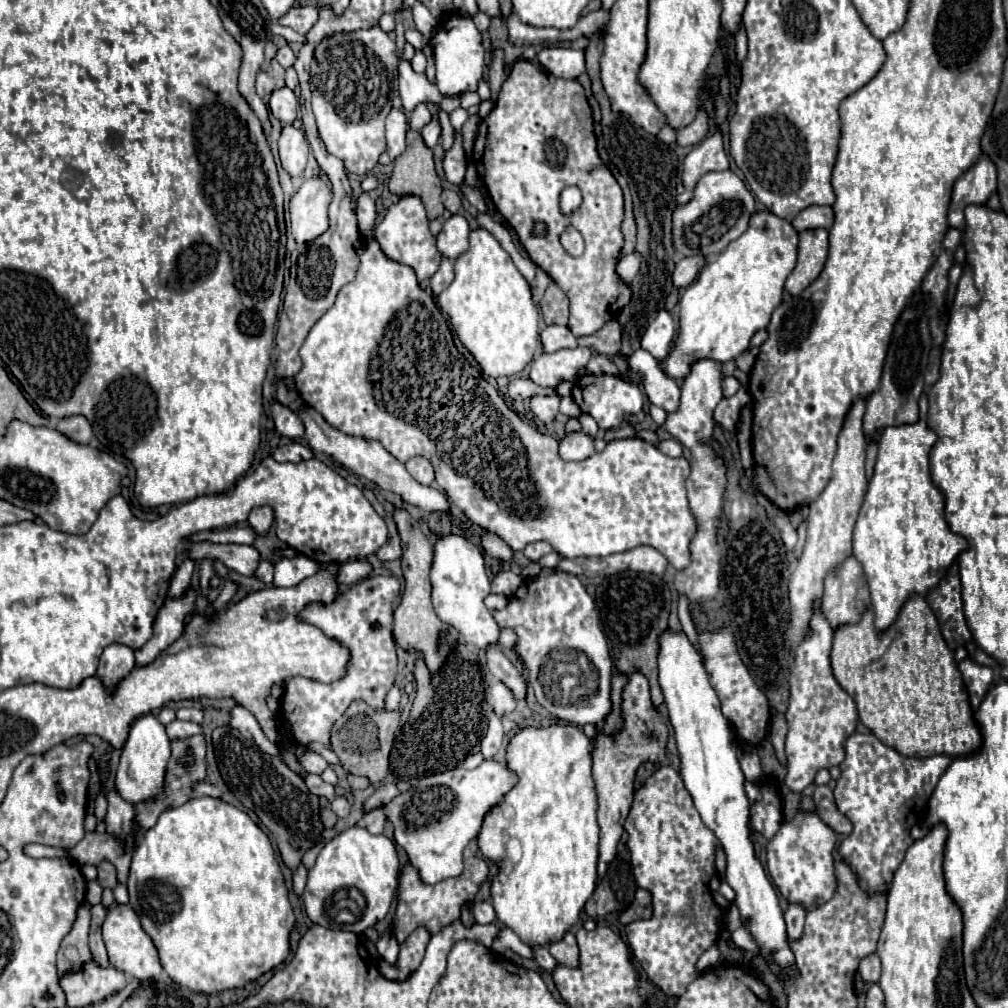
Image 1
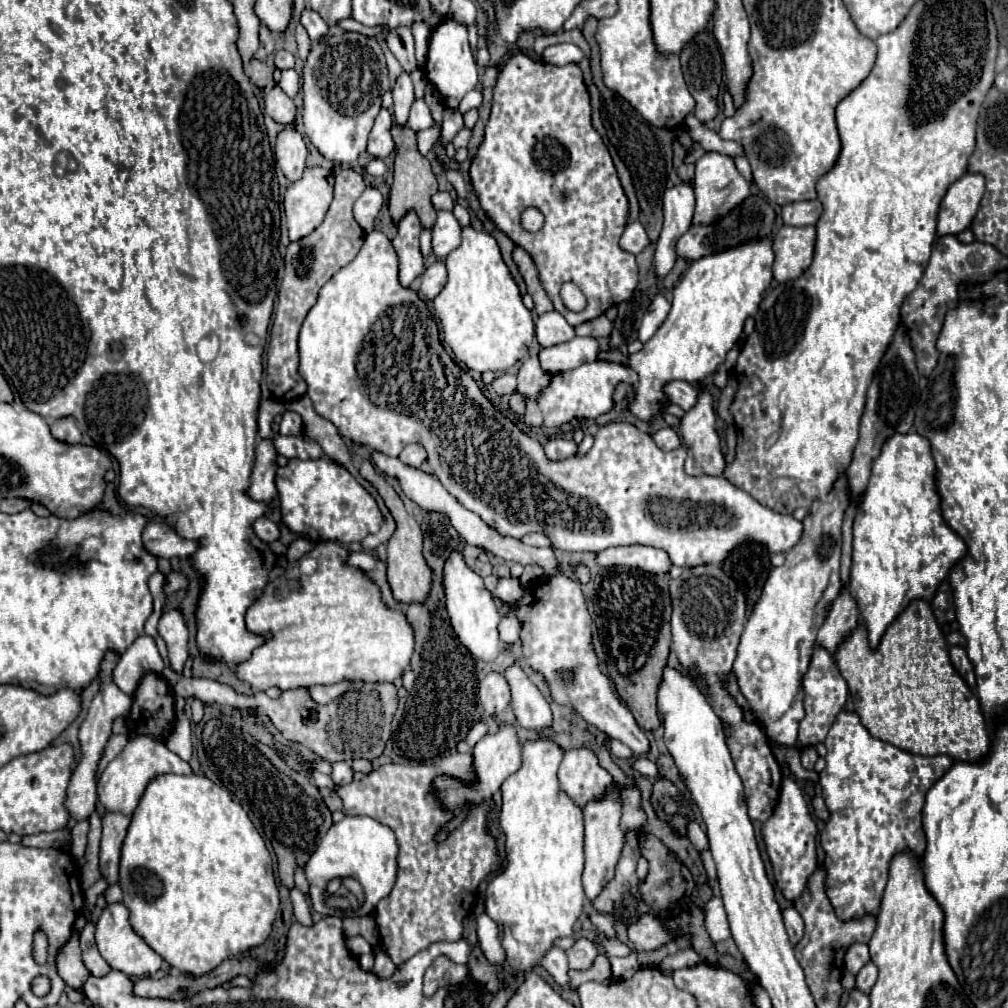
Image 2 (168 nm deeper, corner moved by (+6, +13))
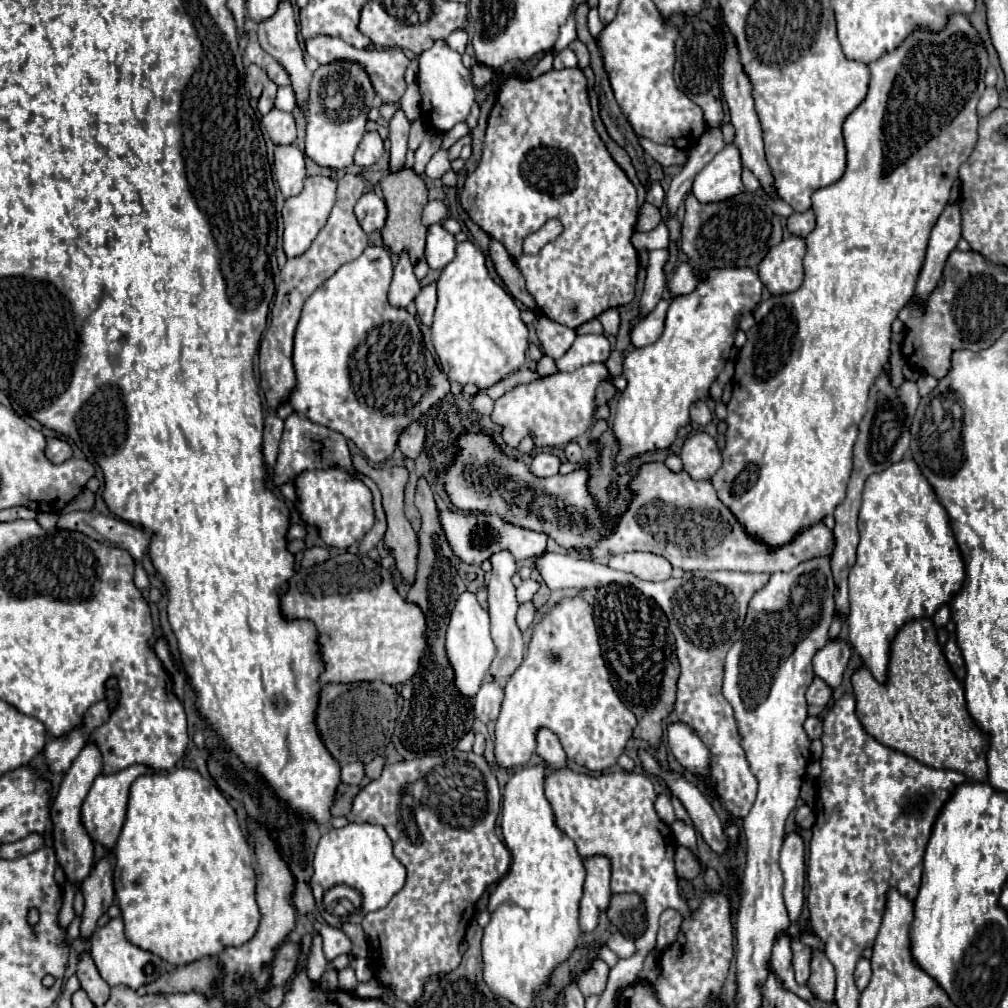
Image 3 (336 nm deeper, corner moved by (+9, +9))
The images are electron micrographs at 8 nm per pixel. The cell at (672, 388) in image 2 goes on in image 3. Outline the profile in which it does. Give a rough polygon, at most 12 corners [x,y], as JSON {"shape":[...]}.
{"shape":[[704,401],[692,405],[690,417],[698,425],[708,425],[712,413]]}

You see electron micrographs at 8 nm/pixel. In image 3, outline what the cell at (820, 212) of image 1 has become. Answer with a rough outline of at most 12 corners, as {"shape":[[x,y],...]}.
{"shape":[[810,209],[788,217],[788,231],[806,237],[814,229]]}

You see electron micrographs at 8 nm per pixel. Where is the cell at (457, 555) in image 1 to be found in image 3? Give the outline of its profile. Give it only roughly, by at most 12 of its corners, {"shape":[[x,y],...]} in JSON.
{"shape":[[458,597],[446,657],[464,699],[476,697],[496,647],[488,611]]}

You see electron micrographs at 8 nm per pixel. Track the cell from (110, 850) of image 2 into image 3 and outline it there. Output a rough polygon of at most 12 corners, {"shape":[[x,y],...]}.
{"shape":[[108,857],[82,883],[80,937],[90,939],[96,921],[114,901]]}

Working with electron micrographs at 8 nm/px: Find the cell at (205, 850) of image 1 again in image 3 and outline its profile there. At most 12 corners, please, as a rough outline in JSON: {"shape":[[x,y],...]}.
{"shape":[[140,775],[114,849],[126,939],[172,965],[248,943],[234,809]]}

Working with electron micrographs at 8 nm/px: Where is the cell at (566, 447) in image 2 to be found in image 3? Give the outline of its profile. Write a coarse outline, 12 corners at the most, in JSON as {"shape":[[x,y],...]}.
{"shape":[[538,453],[530,463],[536,477],[558,473],[560,461],[552,453]]}

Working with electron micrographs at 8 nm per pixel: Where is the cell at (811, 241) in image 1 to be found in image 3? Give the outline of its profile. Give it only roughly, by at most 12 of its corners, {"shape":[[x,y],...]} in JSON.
{"shape":[[788,237],[758,265],[772,295],[802,285],[806,243]]}

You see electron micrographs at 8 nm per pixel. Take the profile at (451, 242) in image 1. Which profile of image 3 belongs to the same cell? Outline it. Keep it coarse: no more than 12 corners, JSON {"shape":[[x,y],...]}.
{"shape":[[440,223],[428,227],[426,261],[444,269],[456,241]]}

